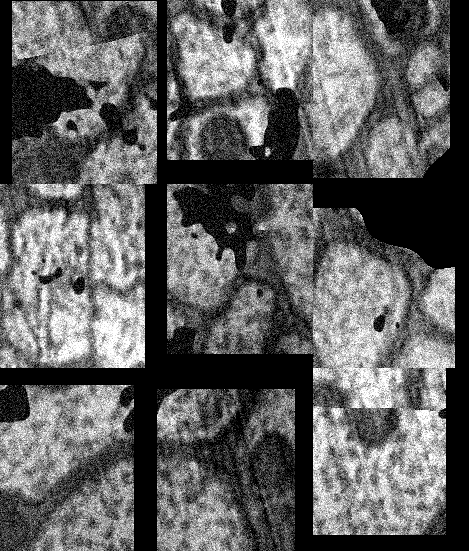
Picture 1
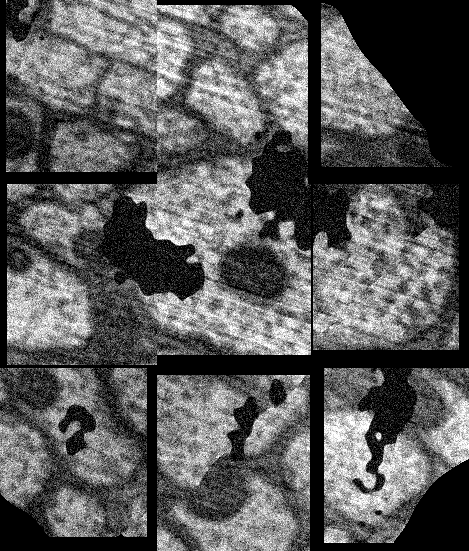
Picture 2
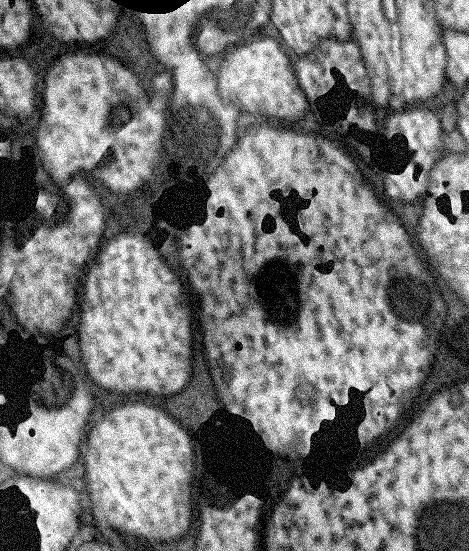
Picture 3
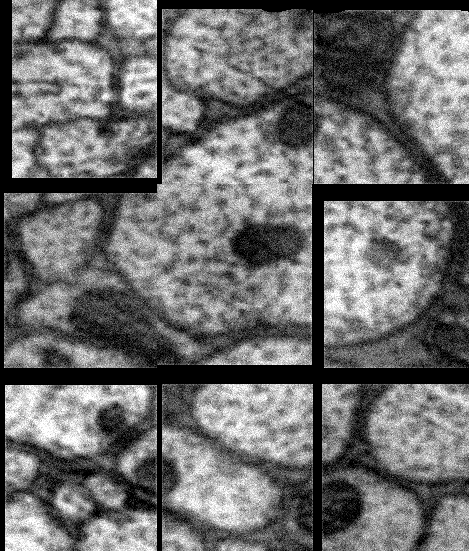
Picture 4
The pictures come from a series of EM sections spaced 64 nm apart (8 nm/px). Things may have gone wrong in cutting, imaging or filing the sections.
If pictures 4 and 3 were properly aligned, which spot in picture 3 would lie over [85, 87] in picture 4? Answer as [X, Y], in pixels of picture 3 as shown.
[402, 77]

